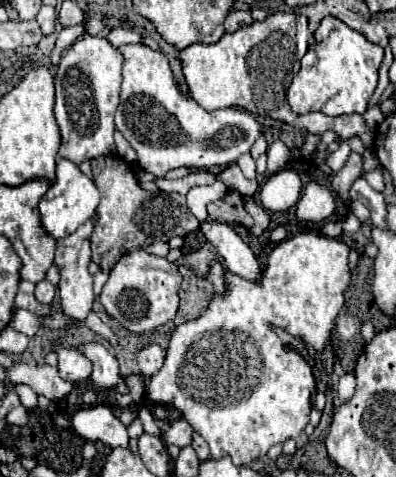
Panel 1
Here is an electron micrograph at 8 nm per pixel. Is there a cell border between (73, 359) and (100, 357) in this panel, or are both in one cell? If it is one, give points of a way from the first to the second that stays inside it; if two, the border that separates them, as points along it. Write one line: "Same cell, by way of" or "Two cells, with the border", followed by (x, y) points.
Two cells, with the border (76, 347), (92, 363), (93, 373), (89, 381)

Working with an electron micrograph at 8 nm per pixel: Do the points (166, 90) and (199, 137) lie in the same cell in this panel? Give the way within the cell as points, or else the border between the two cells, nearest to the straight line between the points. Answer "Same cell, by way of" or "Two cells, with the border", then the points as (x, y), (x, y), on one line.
Same cell, by way of (182, 108)

